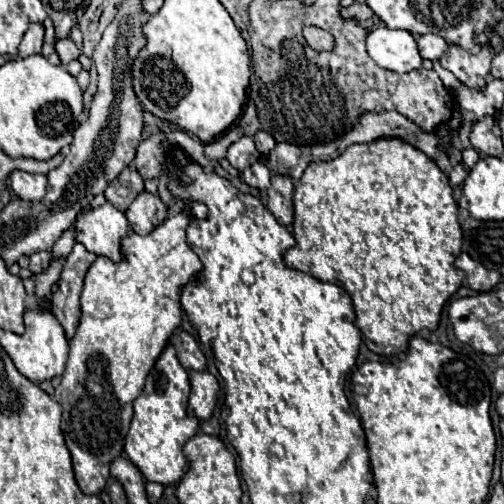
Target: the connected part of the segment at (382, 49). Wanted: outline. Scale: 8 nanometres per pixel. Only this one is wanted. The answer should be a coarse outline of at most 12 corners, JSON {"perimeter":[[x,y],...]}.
{"perimeter":[[373,29],[367,51],[379,67],[407,73],[423,67],[405,29]]}

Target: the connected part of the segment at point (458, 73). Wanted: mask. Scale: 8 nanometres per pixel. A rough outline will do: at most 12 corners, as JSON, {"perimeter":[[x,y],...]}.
{"perimeter":[[491,33],[475,39],[479,55],[449,45],[441,65],[465,85],[481,89],[489,75]]}

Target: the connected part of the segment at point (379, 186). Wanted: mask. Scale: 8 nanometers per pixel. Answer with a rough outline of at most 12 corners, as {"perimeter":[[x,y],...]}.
{"perimeter":[[403,139],[311,163],[283,263],[377,355],[461,287],[449,177]]}

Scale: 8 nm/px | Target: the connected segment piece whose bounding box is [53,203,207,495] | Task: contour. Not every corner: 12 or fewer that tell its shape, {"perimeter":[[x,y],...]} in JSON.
{"perimeter":[[191,203],[87,271],[53,395],[97,495],[203,269]]}

